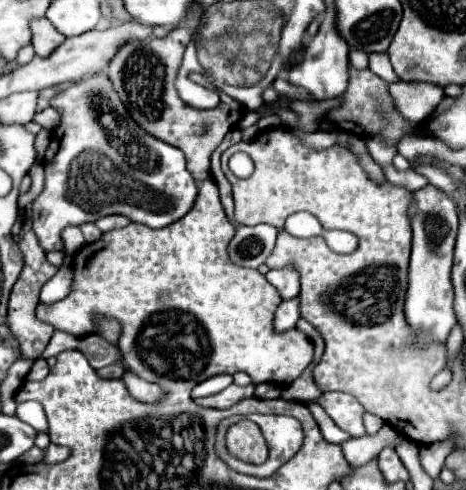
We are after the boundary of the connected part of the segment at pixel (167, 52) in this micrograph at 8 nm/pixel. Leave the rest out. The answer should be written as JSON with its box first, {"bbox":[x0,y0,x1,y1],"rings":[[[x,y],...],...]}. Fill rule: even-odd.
{"bbox":[107,27,243,183],"rings":[[[177,27],[167,33],[167,37],[157,39],[151,37],[147,41],[133,41],[119,49],[115,59],[111,61],[107,73],[113,83],[113,89],[125,103],[127,111],[131,111],[133,119],[153,137],[169,143],[185,153],[187,171],[201,183],[209,177],[209,157],[213,149],[223,141],[231,127],[235,129],[243,117],[243,107],[231,99],[229,95],[219,91],[221,103],[215,109],[195,109],[183,103],[175,91],[175,77],[183,59],[183,51],[191,41],[193,29]]]}

